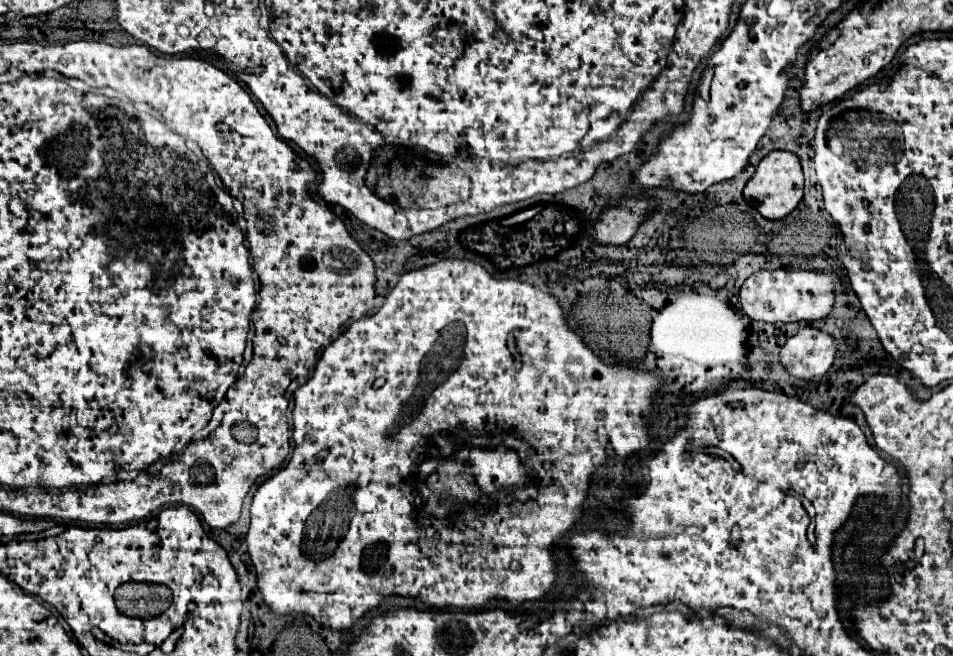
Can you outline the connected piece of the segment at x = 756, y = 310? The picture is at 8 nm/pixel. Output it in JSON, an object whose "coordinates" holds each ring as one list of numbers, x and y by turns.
{"coordinates":[[760,270,752,274,740,288,742,312,760,322,800,322,818,320,828,316,834,304,834,286,830,276,818,272,794,272,794,270]]}

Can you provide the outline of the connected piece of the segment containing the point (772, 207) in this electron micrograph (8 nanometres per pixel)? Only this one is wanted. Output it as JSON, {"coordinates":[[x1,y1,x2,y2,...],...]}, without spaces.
{"coordinates":[[774,150,766,158,762,158,762,162,758,164,756,174,748,180,744,188,744,198,746,202,756,204,758,212,764,218,778,220,788,216,798,206,798,202,802,200,802,188,804,188,804,176,802,176,800,158,794,152]]}

